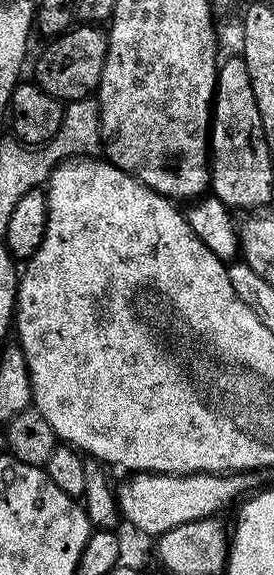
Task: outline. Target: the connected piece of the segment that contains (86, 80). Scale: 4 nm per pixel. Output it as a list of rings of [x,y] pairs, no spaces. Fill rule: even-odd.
[[[90,22],[78,26],[72,26],[62,36],[52,39],[48,43],[51,45],[35,60],[34,83],[45,90],[45,94],[64,102],[88,99],[98,89],[101,70],[105,70],[106,31]]]

